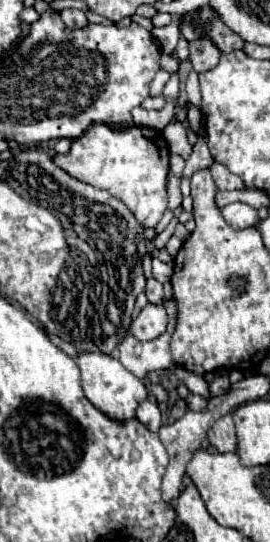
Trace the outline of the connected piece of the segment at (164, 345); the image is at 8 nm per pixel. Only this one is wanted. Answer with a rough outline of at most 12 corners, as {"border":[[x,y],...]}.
{"border":[[167,301],[168,326],[161,337],[143,343],[127,335],[119,361],[141,379],[175,365],[170,340],[178,309]]}

